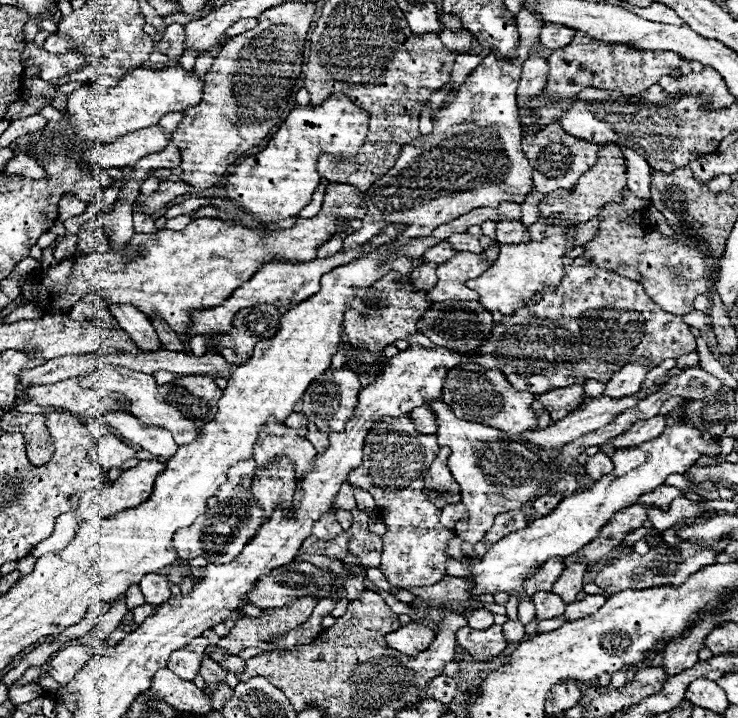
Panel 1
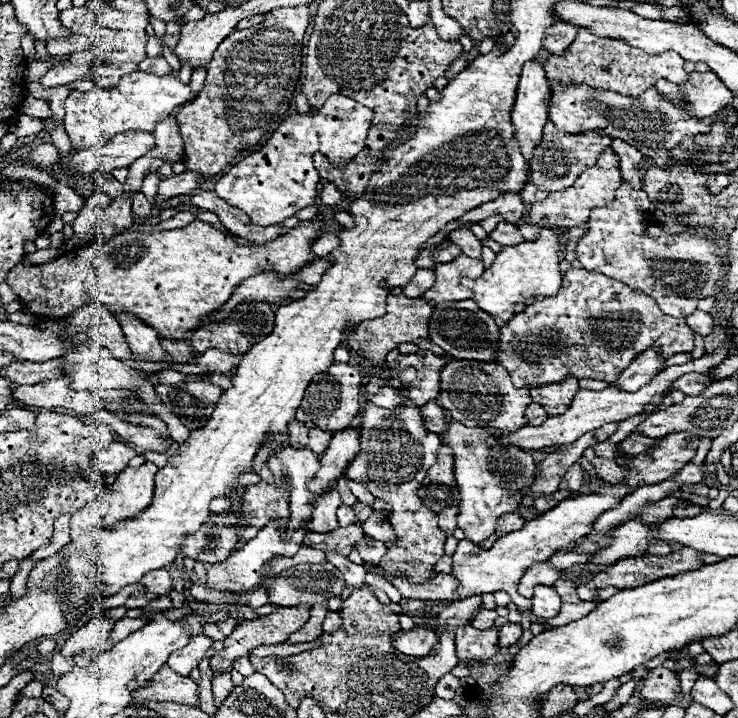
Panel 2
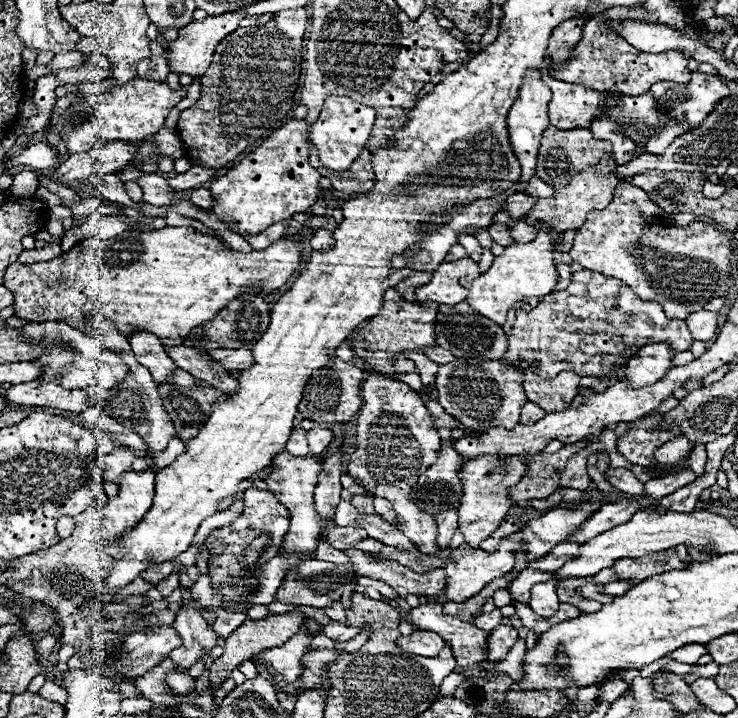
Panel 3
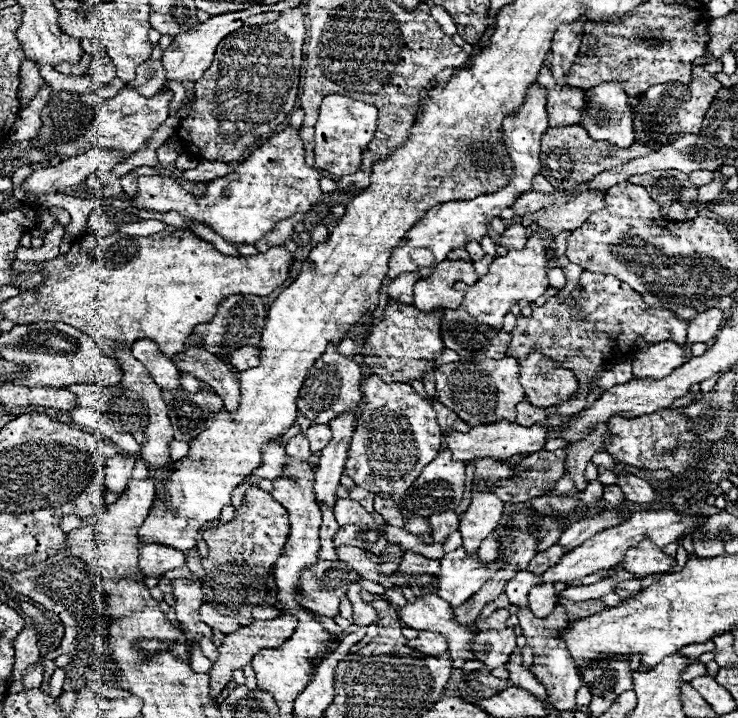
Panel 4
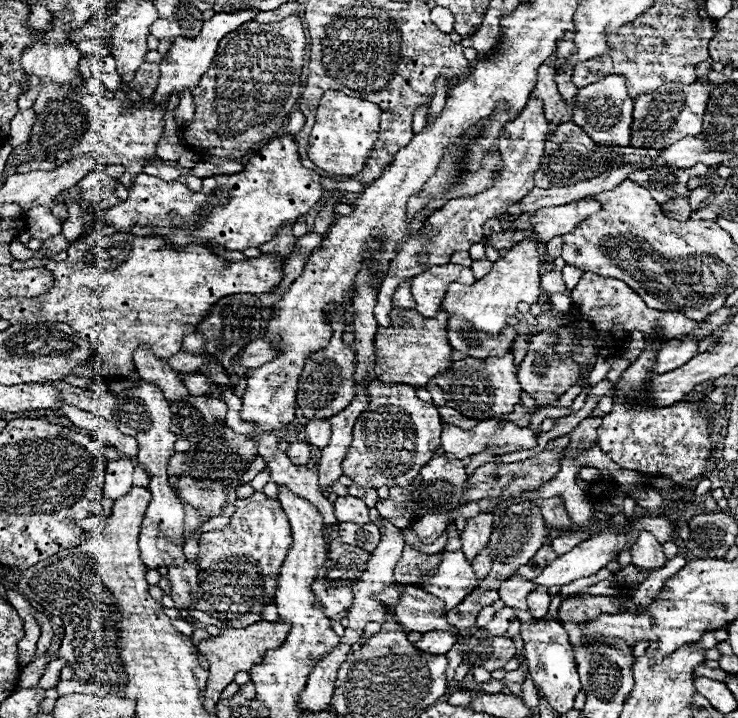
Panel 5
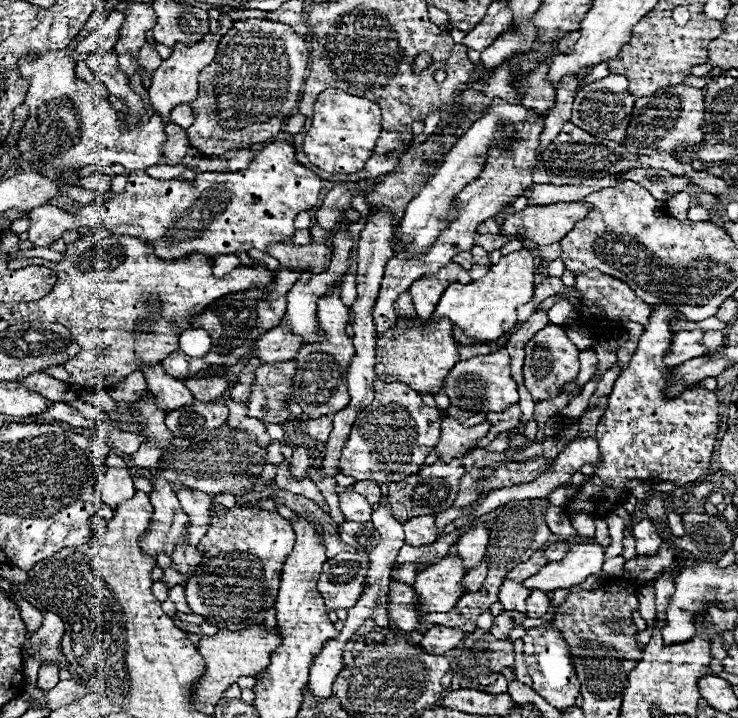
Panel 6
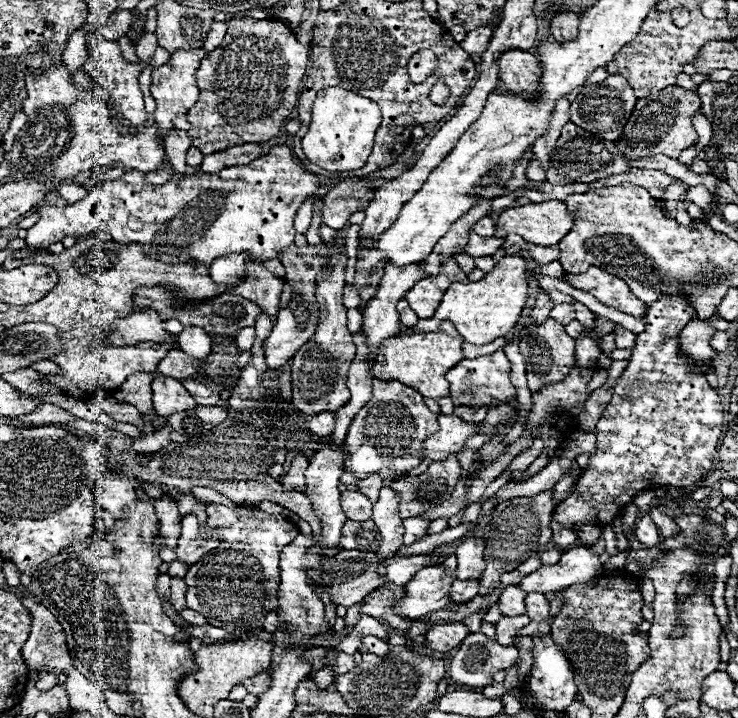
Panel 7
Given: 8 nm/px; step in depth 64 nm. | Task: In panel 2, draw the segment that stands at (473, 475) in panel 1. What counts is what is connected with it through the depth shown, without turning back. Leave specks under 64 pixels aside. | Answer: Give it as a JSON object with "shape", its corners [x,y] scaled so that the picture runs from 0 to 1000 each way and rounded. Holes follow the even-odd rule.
{"shape":[[[610,579],[607,596],[596,607],[599,618],[607,618],[615,630],[615,663],[626,691],[618,733],[629,741],[631,752],[650,758],[669,741],[669,733],[680,716],[696,713],[705,705],[710,696],[707,682],[724,671],[724,663],[729,663],[729,643],[718,630],[710,630],[702,621],[675,618],[669,604],[659,596],[634,596]]]}

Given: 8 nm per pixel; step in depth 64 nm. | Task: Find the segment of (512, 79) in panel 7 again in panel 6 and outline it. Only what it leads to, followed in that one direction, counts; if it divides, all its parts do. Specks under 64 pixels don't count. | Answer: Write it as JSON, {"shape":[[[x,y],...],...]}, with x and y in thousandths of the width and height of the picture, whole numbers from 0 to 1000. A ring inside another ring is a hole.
{"shape":[[[732,86],[713,109],[699,114],[702,123],[710,125],[707,148],[737,156],[737,162],[745,159],[745,153],[751,150],[751,139],[753,139],[753,128],[751,123],[745,123],[745,111],[740,111],[743,97],[745,95],[740,95],[740,89]]]}

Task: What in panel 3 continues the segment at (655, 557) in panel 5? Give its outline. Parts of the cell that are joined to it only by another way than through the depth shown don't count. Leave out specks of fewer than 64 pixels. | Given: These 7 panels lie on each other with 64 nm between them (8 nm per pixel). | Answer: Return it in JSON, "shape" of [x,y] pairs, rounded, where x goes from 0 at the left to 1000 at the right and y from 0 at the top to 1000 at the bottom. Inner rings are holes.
{"shape":[[[878,772],[870,777],[843,777],[837,786],[832,786],[832,797],[837,808],[851,808],[856,813],[864,813],[881,802],[889,802],[892,797],[908,797],[908,791],[930,791],[930,786],[938,786],[940,780],[932,774],[930,780],[921,780],[919,774],[905,772]]]}

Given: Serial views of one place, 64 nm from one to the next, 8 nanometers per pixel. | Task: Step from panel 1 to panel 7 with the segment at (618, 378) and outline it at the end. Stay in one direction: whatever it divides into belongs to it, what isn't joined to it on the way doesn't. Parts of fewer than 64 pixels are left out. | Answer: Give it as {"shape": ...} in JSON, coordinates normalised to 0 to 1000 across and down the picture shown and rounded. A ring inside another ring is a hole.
{"shape":[[[935,446],[935,451],[919,468],[924,479],[924,490],[930,490],[930,496],[940,496],[949,501],[970,501],[973,490],[967,490],[959,479],[967,462],[970,460],[962,457],[957,446]]]}

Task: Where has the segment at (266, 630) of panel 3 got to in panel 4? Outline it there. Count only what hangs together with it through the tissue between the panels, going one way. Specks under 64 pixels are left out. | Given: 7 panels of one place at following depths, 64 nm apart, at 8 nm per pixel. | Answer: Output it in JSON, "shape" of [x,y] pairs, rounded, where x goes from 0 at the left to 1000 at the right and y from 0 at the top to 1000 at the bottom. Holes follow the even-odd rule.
{"shape":[[[379,855],[377,861],[371,864],[344,864],[341,869],[336,872],[328,872],[325,877],[314,880],[314,883],[306,883],[304,894],[298,897],[295,908],[295,919],[287,925],[285,930],[285,969],[287,972],[295,972],[295,967],[301,964],[301,958],[314,947],[314,936],[317,933],[325,933],[331,930],[333,925],[341,922],[341,916],[355,905],[355,903],[377,903],[379,897],[385,897],[396,883],[398,883],[398,875],[404,872],[404,864],[398,864],[398,858],[393,855]]]}

